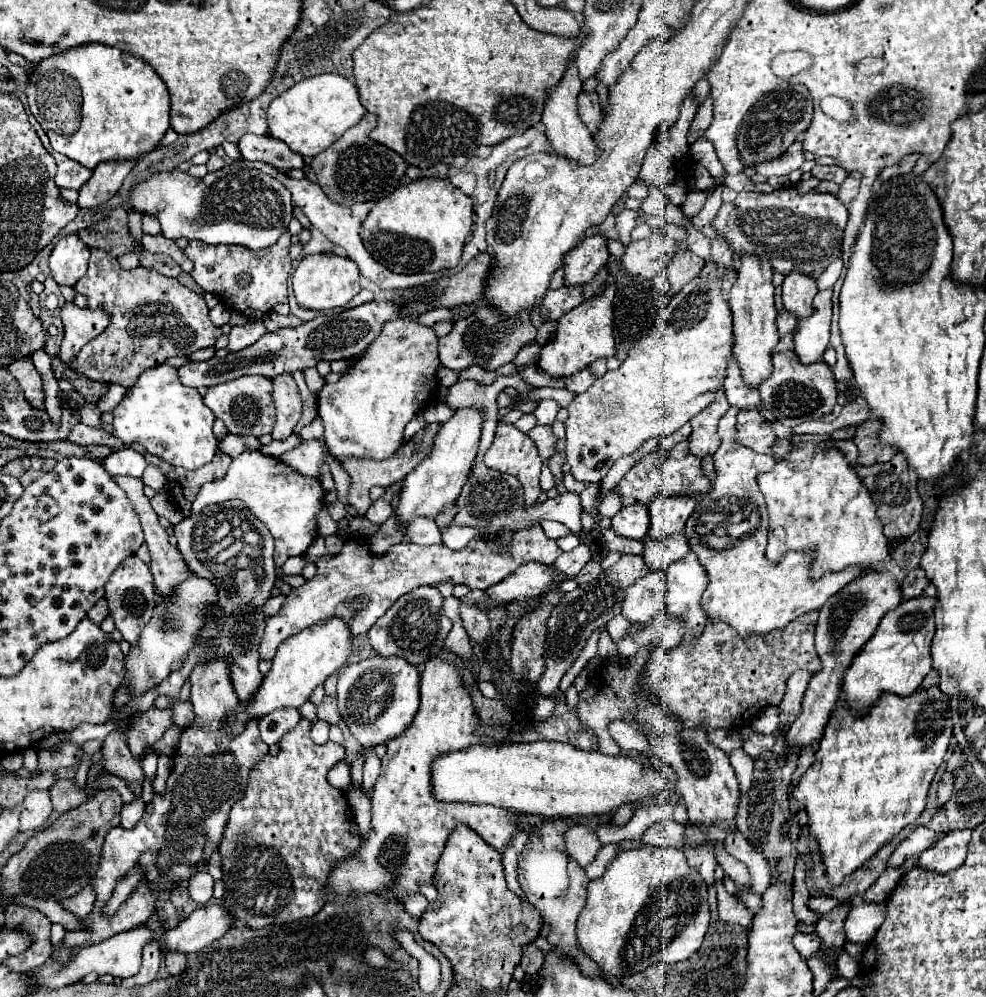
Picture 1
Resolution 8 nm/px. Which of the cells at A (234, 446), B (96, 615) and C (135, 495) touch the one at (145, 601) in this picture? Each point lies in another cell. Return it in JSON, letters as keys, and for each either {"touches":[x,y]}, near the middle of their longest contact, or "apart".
{"A":"apart","B":{"touches":[107,605]},"C":{"touches":[153,580]}}

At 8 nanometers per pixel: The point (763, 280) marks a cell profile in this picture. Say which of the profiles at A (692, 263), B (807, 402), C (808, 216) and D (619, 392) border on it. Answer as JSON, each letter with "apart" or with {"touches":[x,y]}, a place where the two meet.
{"A":"apart","B":{"touches":[770,371]},"C":{"touches":[759,259]},"D":{"touches":[732,326]}}

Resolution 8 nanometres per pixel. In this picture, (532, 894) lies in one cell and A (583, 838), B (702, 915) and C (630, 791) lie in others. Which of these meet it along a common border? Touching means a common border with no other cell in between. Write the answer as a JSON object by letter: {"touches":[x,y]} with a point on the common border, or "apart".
{"A":{"touches":[568,852]},"B":{"touches":[576,937]},"C":{"touches":[557,817]}}

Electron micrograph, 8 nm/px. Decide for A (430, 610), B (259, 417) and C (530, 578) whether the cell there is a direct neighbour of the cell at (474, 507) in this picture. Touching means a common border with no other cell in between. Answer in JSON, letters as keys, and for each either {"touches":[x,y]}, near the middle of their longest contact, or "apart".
{"A":"apart","B":"apart","C":"apart"}

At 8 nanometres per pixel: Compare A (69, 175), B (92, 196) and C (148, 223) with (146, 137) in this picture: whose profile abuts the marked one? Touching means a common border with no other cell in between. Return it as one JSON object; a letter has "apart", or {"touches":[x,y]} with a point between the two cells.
{"A":{"touches":[80,163]},"B":{"touches":[113,160]},"C":"apart"}

